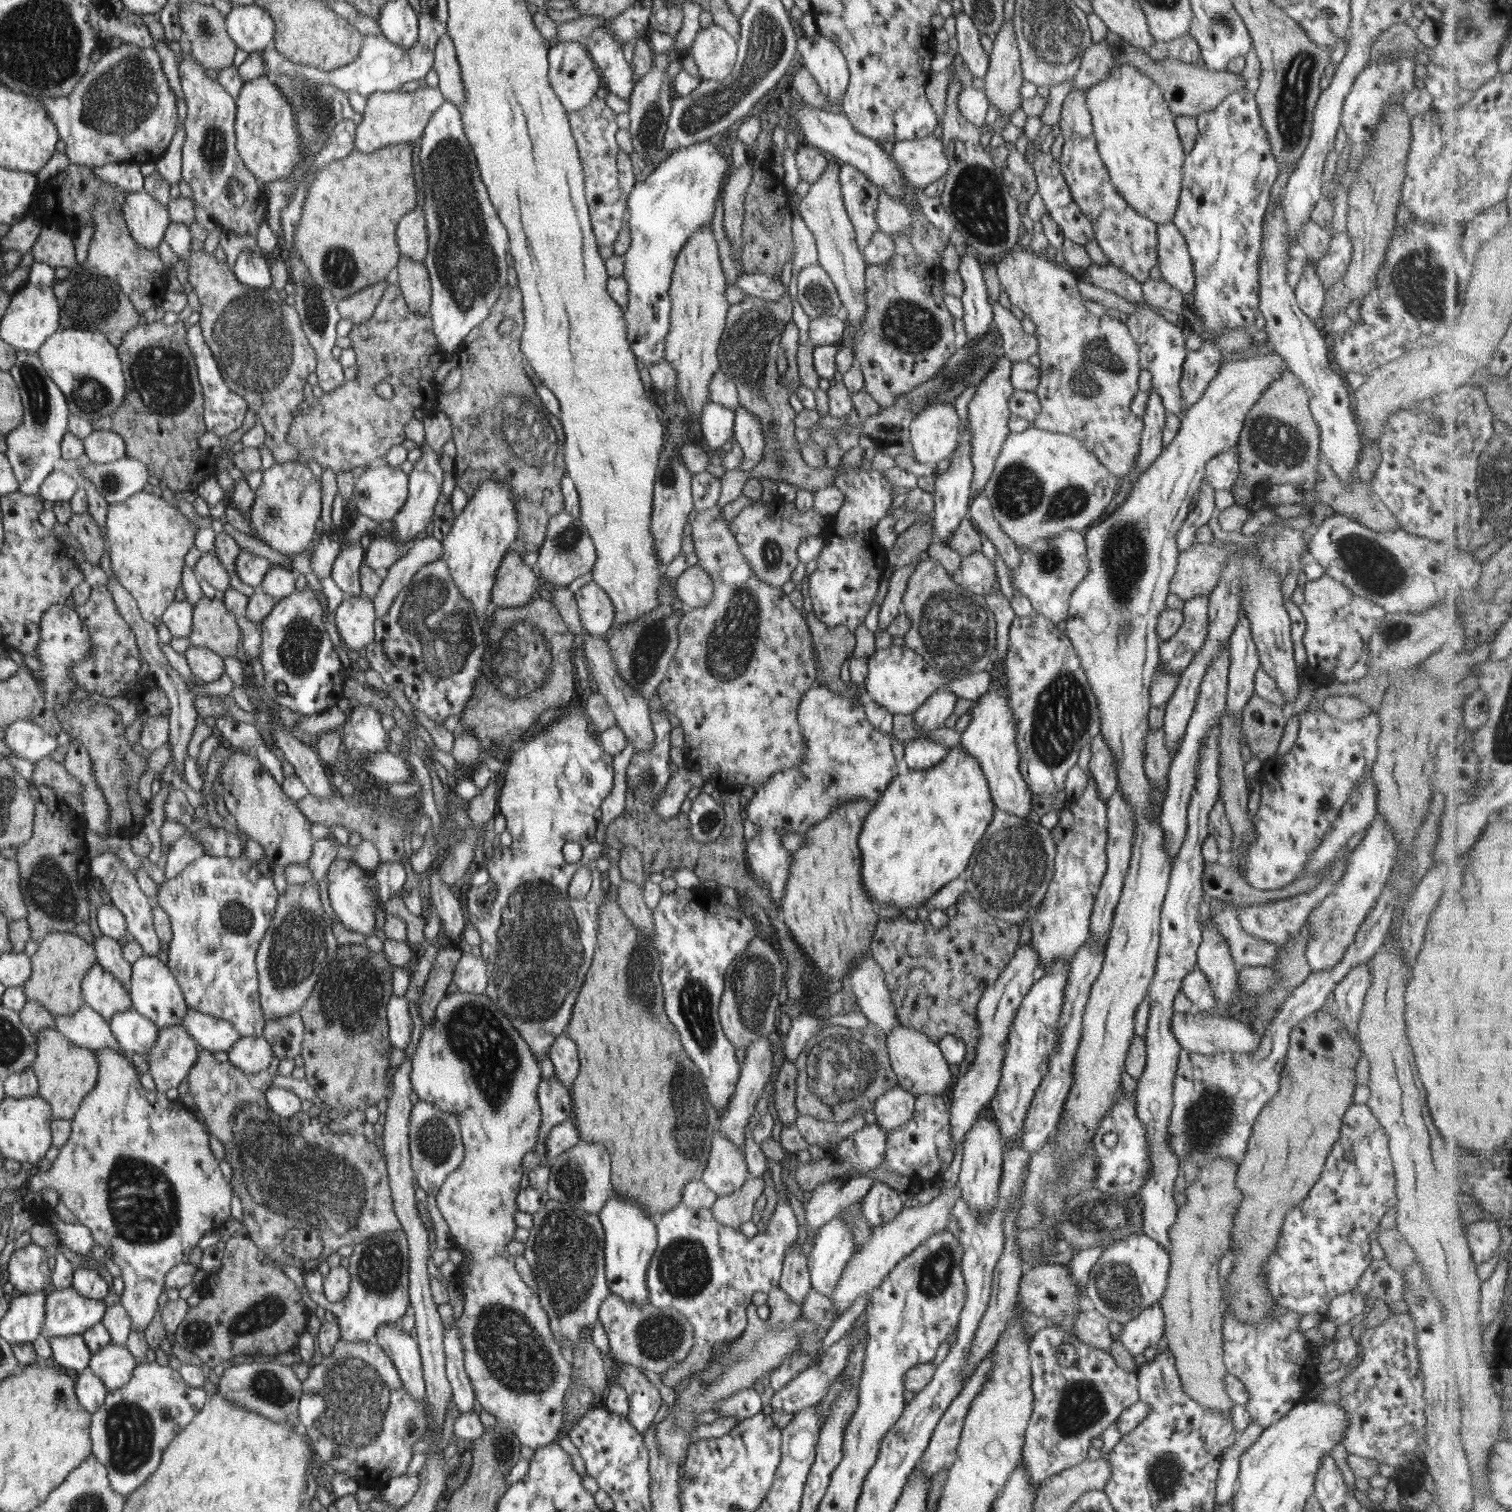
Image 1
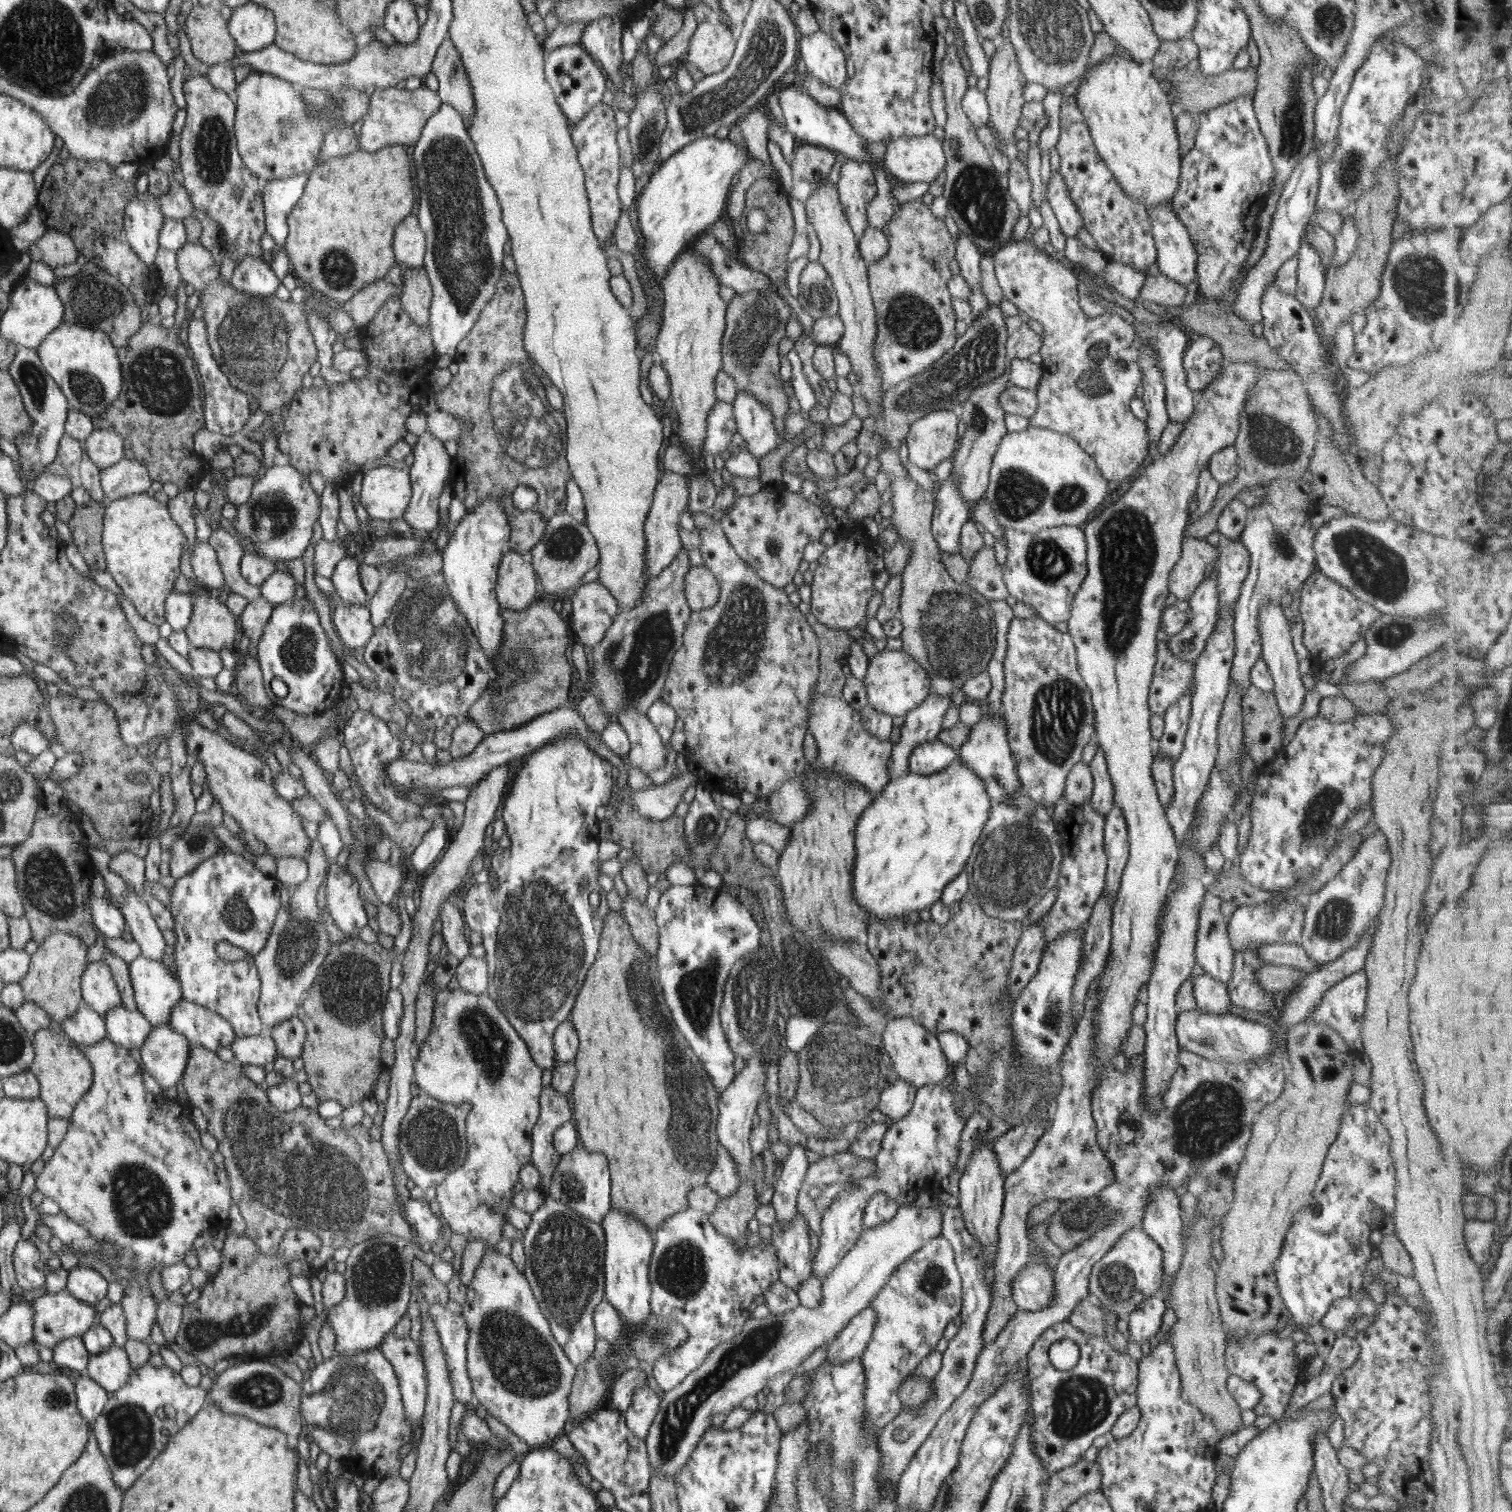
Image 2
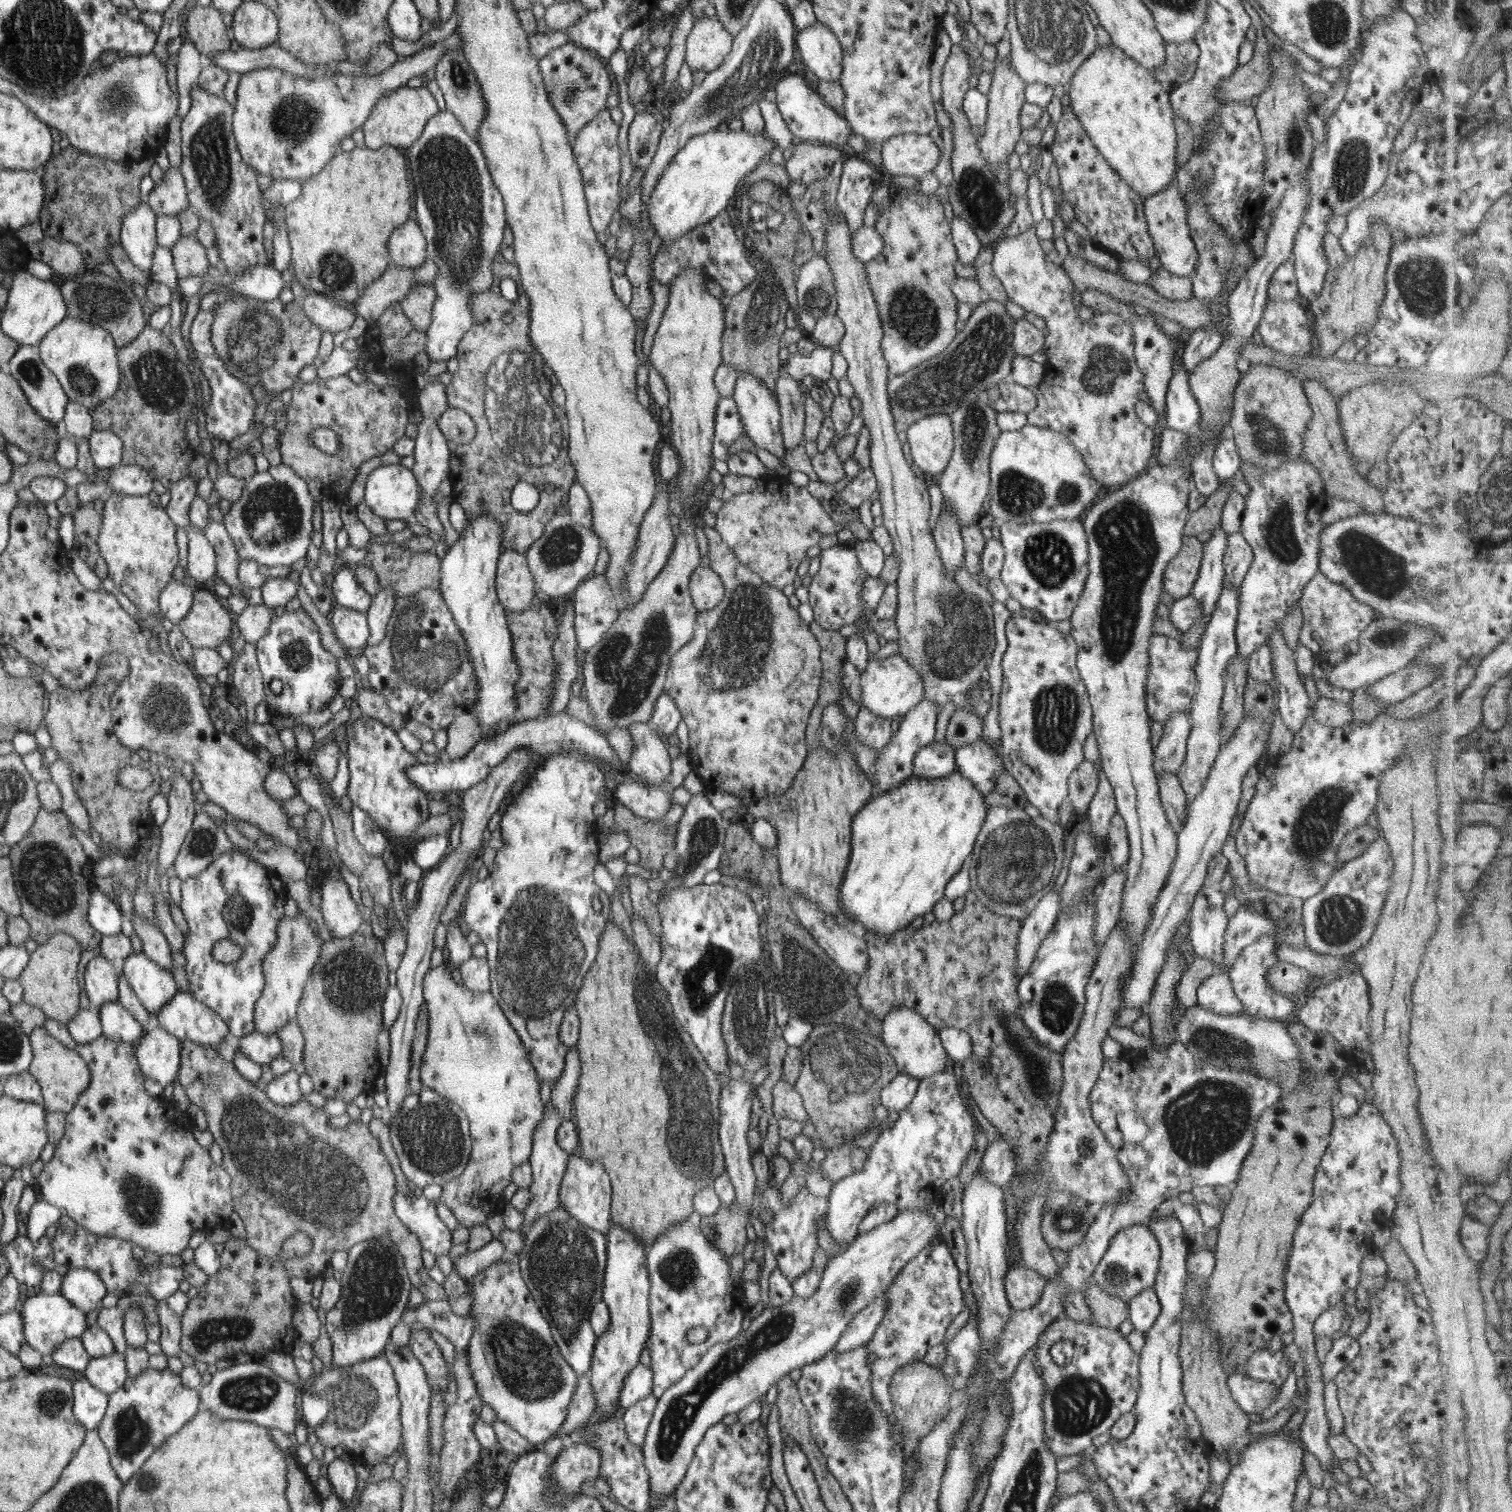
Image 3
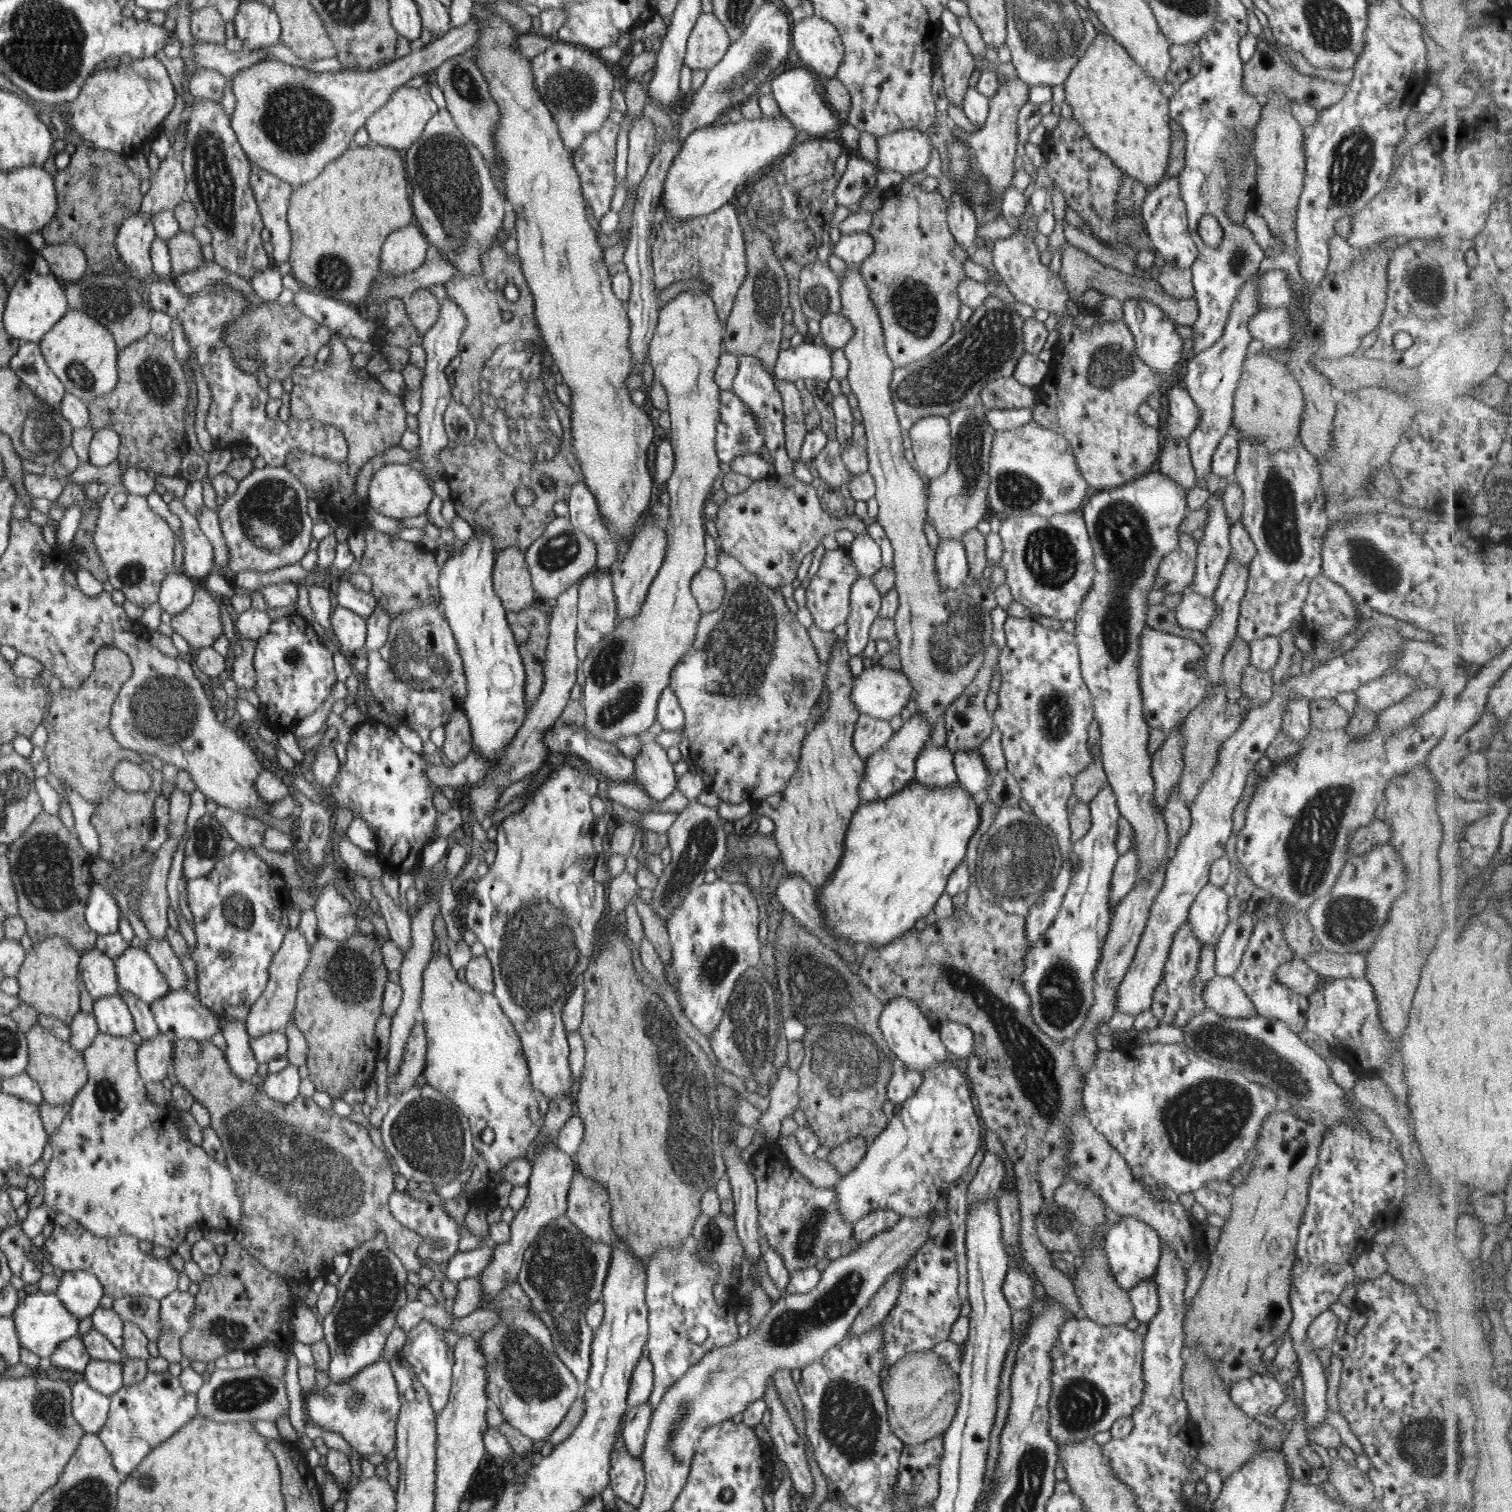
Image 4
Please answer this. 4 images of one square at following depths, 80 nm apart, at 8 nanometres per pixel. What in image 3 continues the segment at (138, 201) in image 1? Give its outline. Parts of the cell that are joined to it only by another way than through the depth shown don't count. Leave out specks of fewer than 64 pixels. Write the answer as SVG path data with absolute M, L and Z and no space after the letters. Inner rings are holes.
M147 201L129 212L119 240L118 245L140 270L151 270L153 252L158 244L158 214Z

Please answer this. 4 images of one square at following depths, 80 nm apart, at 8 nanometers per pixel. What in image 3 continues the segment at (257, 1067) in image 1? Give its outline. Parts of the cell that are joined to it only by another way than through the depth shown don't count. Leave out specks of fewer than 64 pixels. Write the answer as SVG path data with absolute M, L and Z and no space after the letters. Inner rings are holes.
M254 1031L252 1034L238 1039L238 1049L248 1056L250 1060L265 1068L270 1066L270 1062L280 1052L283 1052L283 1047L284 1044L276 1032L267 1035Z

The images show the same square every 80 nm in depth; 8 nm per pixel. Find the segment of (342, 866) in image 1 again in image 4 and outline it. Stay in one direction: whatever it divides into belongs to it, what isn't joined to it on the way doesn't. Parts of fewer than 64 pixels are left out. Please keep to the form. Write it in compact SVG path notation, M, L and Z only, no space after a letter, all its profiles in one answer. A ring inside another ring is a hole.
M330 883L317 890L317 902L313 908L318 919L321 937L342 940L356 930L356 916L342 891Z

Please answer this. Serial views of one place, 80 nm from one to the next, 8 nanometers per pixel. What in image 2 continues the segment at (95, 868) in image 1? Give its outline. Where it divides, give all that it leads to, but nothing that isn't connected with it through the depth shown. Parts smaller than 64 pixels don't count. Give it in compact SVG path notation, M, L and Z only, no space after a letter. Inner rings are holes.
M134 891L120 904L123 916L127 918L128 928L141 948L141 955L152 960L162 961L166 943L148 907L147 899L138 896Z

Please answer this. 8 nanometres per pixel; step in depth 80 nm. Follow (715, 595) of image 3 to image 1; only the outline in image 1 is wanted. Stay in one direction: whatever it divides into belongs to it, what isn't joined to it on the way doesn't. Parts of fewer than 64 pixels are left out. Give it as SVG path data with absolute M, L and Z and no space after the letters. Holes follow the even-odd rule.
M698 564L689 566L677 578L677 596L687 609L706 606L713 597L714 583L711 576Z

